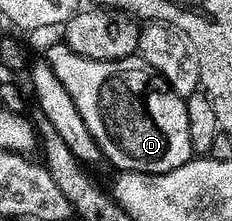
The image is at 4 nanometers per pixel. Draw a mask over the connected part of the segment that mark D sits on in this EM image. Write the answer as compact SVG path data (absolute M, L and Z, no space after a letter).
M49 46L46 62L52 67L74 99L78 113L101 147L105 160L118 167L121 172L136 171L139 174L168 174L180 169L194 158L190 135L184 135L184 112L187 111L186 99L179 96L175 89L166 84L166 119L156 119L158 125L140 125L134 131L134 75L136 57L103 63L78 57L67 47Z

